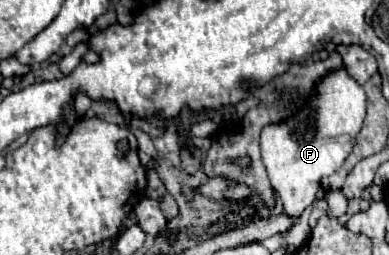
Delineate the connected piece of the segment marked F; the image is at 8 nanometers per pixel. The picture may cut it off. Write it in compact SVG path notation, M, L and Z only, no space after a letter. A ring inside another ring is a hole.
M345 66L329 70L329 74L317 82L309 100L311 102L305 104L307 108L301 108L303 114L293 114L293 118L285 122L265 126L259 138L267 176L289 216L301 216L315 200L321 180L341 168L355 146L365 118L365 90L349 76Z

